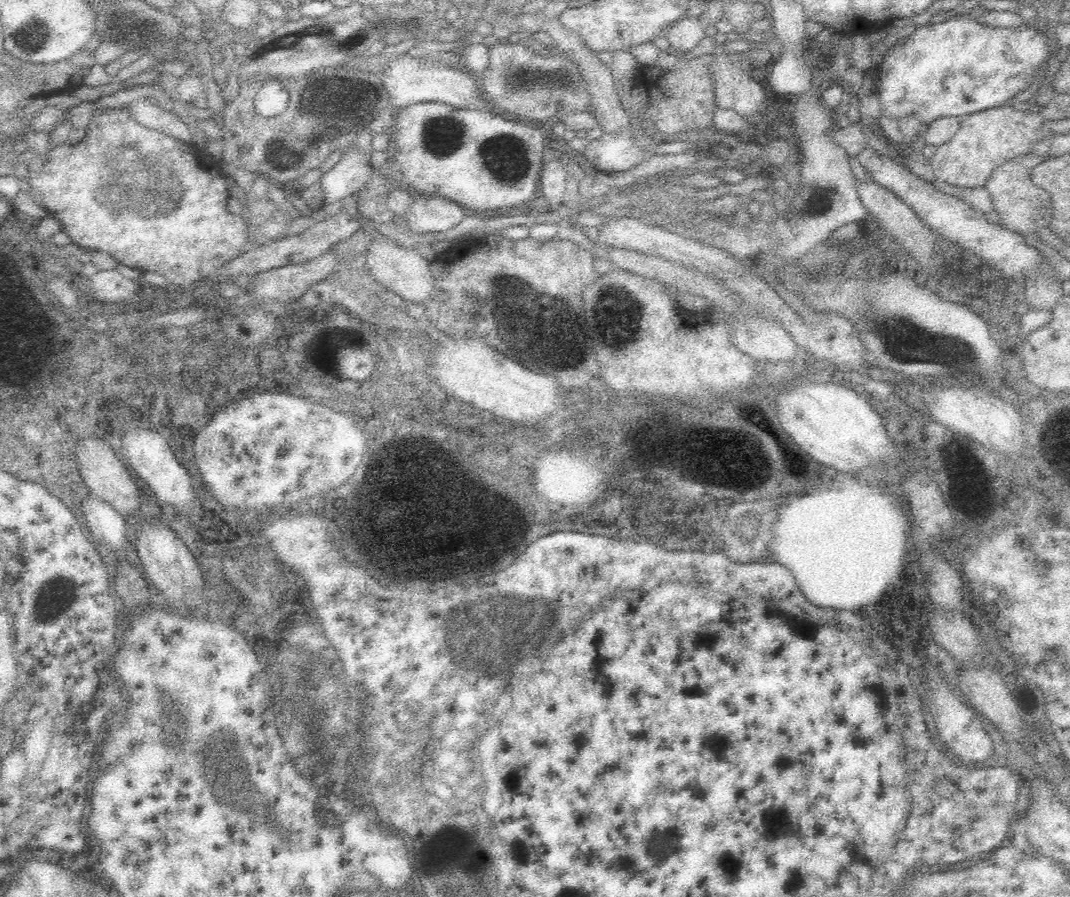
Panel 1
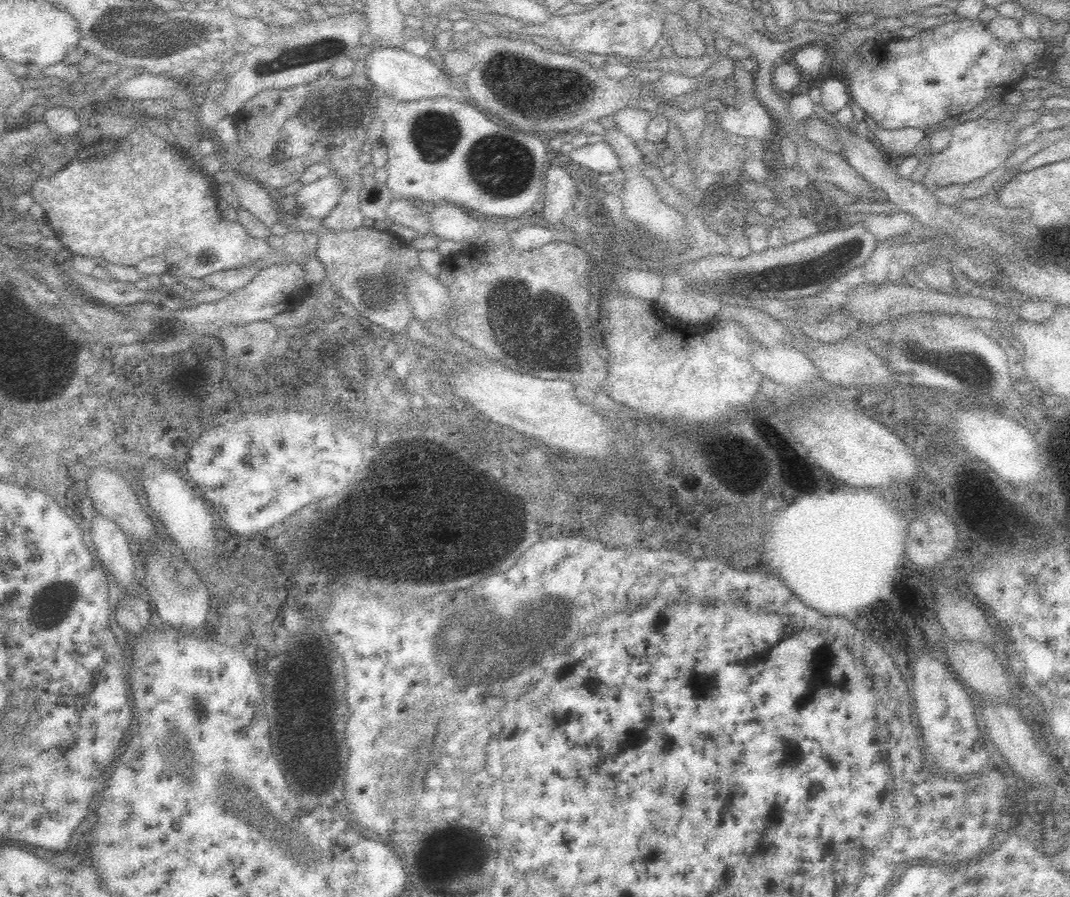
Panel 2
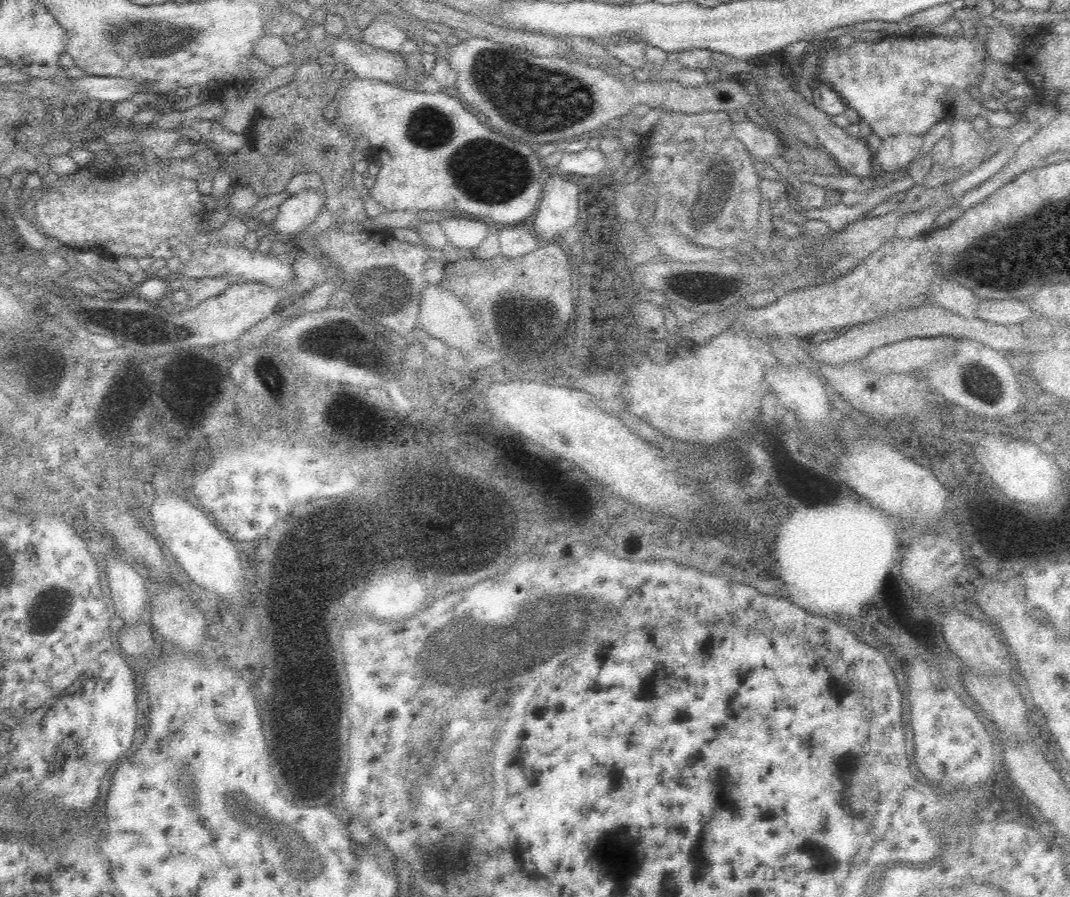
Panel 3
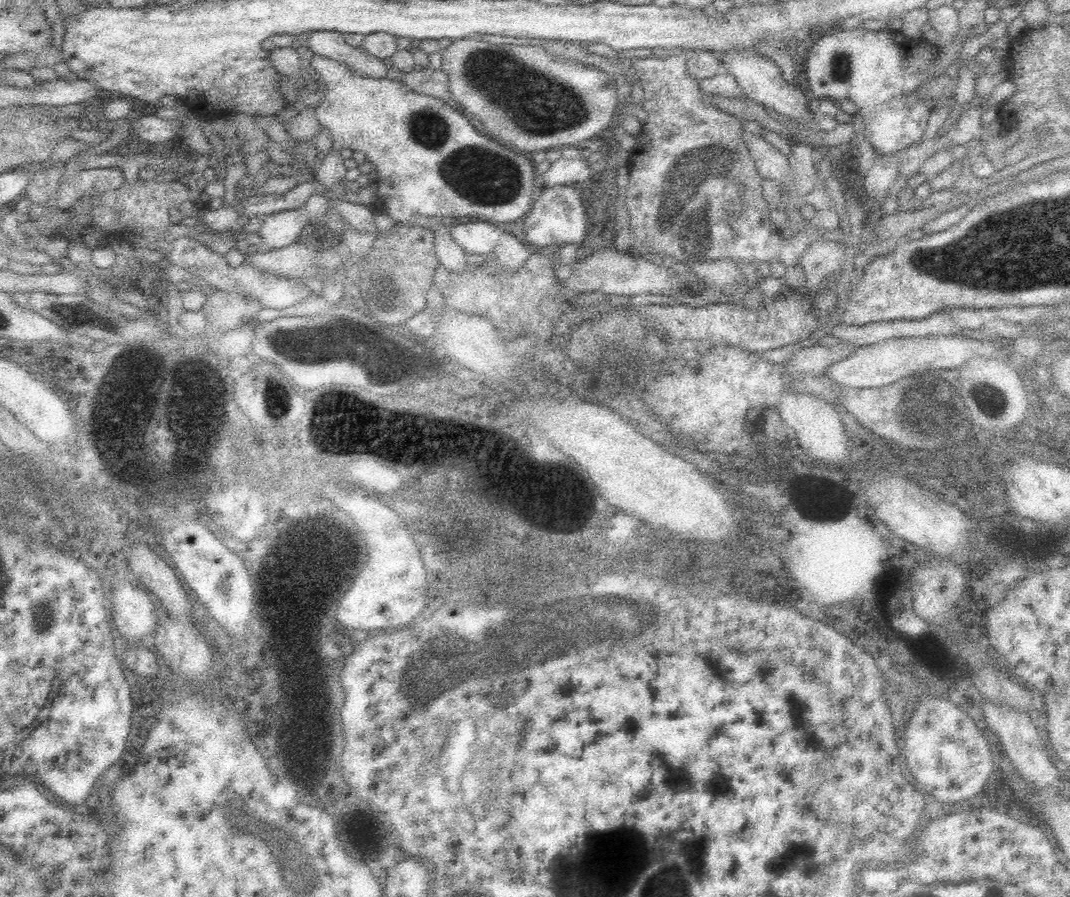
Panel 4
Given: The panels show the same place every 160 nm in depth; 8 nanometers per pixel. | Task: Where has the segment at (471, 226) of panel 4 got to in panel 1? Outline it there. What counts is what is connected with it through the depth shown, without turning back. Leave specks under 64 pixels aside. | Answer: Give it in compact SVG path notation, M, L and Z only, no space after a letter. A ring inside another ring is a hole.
M416 196L402 216L408 230L416 232L444 232L456 227L464 219L462 208L454 202L436 196Z

